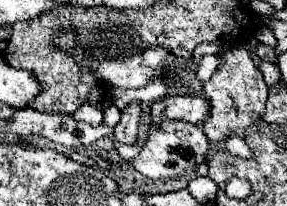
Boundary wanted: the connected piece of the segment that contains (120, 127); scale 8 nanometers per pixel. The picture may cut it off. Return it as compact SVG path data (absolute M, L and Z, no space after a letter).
M130 103L122 111L120 123L114 127L114 139L118 143L134 145L138 139L138 119L140 119L140 103Z

